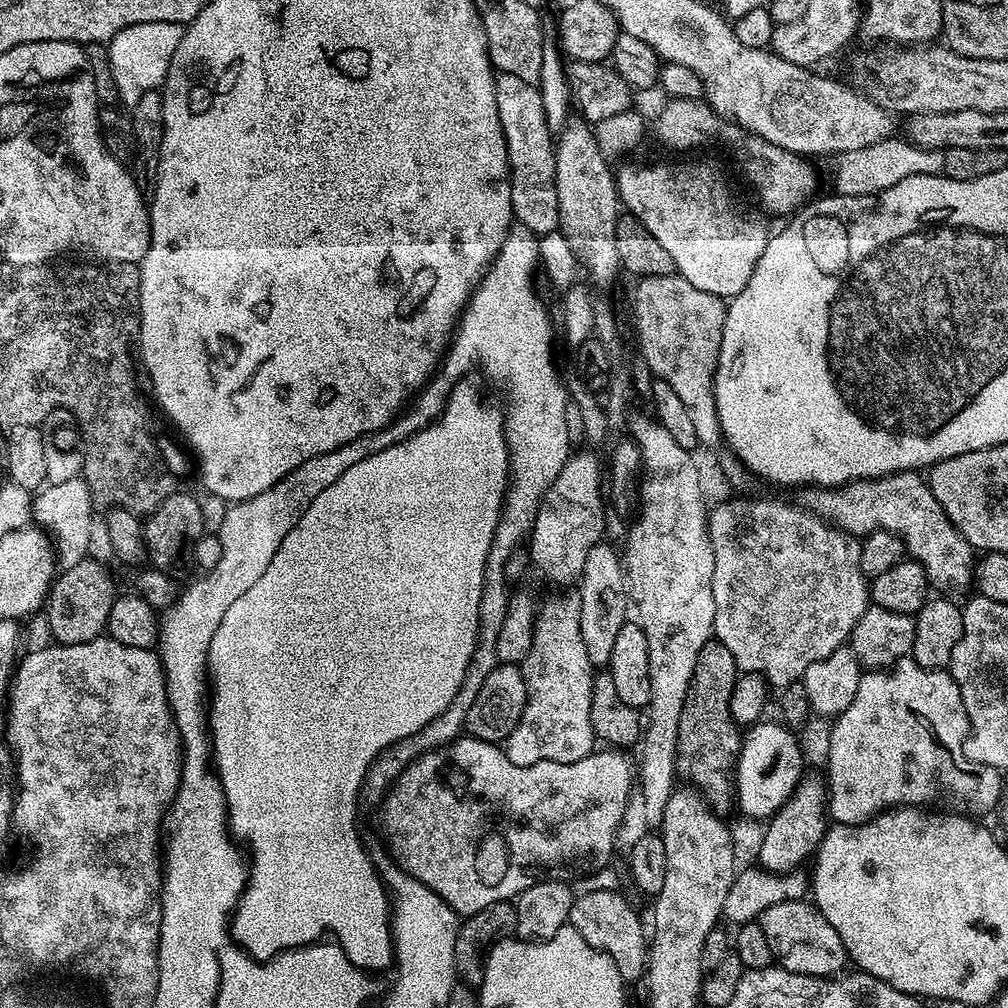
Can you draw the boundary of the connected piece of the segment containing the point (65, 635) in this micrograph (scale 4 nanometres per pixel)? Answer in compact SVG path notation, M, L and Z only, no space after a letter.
M95 558L78 562L78 566L63 569L52 581L52 591L48 593L46 613L51 639L57 644L81 644L105 635L110 606L114 606L118 595L112 576Z

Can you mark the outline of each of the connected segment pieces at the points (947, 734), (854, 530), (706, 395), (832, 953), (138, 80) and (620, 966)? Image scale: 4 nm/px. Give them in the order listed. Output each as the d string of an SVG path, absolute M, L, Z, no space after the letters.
M905 658L896 661L895 664L891 665L887 670L868 670L861 675L860 681L858 682L858 694L854 694L854 702L850 702L850 706L846 706L846 710L842 710L842 714L835 717L831 721L832 729L828 732L828 772L826 771L826 791L828 793L828 802L826 805L826 812L829 817L836 824L864 824L866 821L873 819L880 815L881 812L889 811L893 808L898 808L901 806L939 806L945 813L948 814L959 814L961 816L967 816L969 818L980 818L983 812L988 812L997 807L1000 803L1000 790L1002 787L1002 781L1000 781L1000 776L1002 776L1001 769L991 768L985 764L979 764L974 762L967 754L964 753L964 740L968 736L968 715L966 714L966 706L962 706L962 694L958 690L958 686L954 682L951 672L947 670L937 670L934 668L923 668L918 666L918 662L911 658Z
M919 471L895 472L879 480L856 480L843 488L809 486L799 496L799 503L807 511L851 536L863 538L881 530L895 532L907 555L920 563L933 585L964 588L973 583L974 550L946 518L938 498L934 498L927 479Z
M679 274L670 276L646 276L635 281L636 293L632 296L632 312L636 315L636 336L640 339L639 355L644 356L649 368L652 371L653 377L656 380L666 382L666 386L670 386L670 390L674 390L674 394L678 394L678 399L681 400L682 406L686 406L687 412L690 413L690 419L694 425L694 434L697 441L703 444L721 443L722 433L720 431L720 419L716 413L716 399L712 393L712 383L714 382L714 374L718 366L718 354L722 346L722 330L724 329L724 319L728 313L725 301L721 297L714 294L706 294L706 290L698 290L694 286L690 286L690 282L686 282L686 278Z
M804 898L778 902L761 913L758 922L762 926L762 934L770 938L770 950L779 967L794 974L829 978L845 971L844 964L849 963L848 951L844 948L838 930L826 922L815 903Z
M138 22L134 26L126 26L126 30L122 30L113 40L108 41L106 47L110 58L110 70L114 74L114 86L121 105L130 106L138 102L142 94L155 92L163 85L170 70L170 58L174 58L174 50L178 50L178 42L182 42L184 30L185 25L174 22Z
M612 889L577 895L568 922L572 928L578 930L580 937L585 938L588 945L603 952L619 971L621 979L628 982L639 977L641 979L647 969L648 936L637 912L619 892Z

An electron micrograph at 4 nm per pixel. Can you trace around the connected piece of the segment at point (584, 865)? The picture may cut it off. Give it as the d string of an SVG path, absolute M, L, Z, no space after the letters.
M467 734L453 739L447 746L435 748L435 756L428 760L420 760L416 768L408 768L408 776L396 784L396 792L392 796L382 796L380 808L380 828L384 831L384 840L388 843L391 859L409 876L433 888L443 900L453 908L460 918L467 918L478 910L486 910L494 902L511 901L519 896L524 888L529 888L541 878L552 877L560 881L571 881L588 875L605 867L604 864L612 854L616 844L616 831L624 820L624 811L628 808L628 795L634 792L634 760L624 750L594 750L586 758L578 758L578 762L563 764L562 762L538 762L534 766L514 766L499 743L476 740Z

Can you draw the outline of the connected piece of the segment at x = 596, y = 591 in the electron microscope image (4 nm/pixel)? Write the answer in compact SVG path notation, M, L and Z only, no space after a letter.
M606 542L595 544L594 547L587 552L586 563L583 567L583 574L578 582L578 595L580 598L579 622L581 623L582 642L586 645L587 658L594 668L607 667L610 656L614 652L615 639L622 626L628 622L626 616L628 610L630 612L630 600L628 597L628 587L626 581L626 573L621 560L615 552L616 548Z

